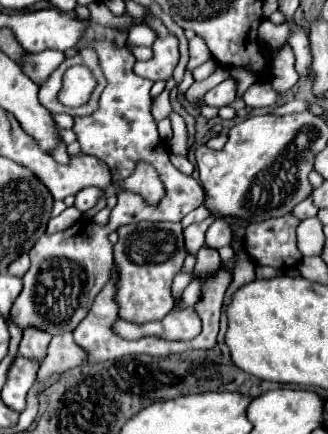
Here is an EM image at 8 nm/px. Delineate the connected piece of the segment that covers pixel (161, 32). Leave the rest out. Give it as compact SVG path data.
M154 20L150 24L152 30L156 30L158 38L152 46L154 56L147 61L136 61L134 73L150 80L168 80L178 64L178 38L162 24L162 20Z

